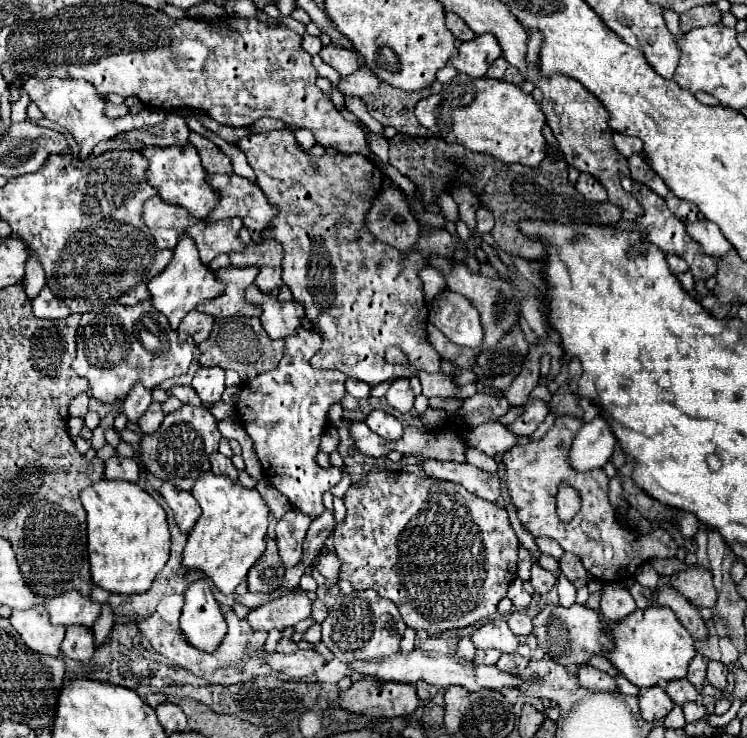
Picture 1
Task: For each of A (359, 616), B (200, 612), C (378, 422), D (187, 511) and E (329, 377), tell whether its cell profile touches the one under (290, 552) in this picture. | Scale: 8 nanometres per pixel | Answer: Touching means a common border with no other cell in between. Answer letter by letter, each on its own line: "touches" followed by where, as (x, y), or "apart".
A: apart
B: apart
C: apart
D: apart
E: touches (303, 512)

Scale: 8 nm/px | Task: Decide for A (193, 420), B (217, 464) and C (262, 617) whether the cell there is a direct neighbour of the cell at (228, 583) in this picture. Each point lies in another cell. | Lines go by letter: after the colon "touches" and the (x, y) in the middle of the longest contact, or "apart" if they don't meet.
A: touches (197, 478)
B: touches (225, 476)
C: apart

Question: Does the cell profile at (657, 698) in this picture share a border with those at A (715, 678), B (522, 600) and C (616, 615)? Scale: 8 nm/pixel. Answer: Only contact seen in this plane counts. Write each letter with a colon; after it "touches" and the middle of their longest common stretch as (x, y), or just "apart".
A: apart
B: apart
C: apart

